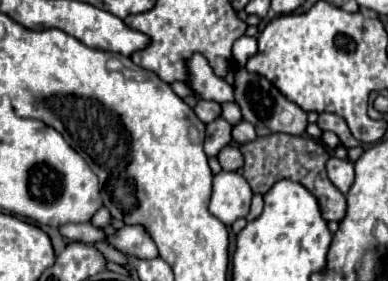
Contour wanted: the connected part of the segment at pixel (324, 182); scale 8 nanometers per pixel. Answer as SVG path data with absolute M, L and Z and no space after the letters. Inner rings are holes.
M271 134L257 138L253 142L243 144L241 148L245 156L245 166L243 166L243 176L251 184L253 192L269 192L271 186L279 180L293 180L303 184L319 202L323 218L339 222L345 216L345 196L331 184L325 172L325 162L329 158L327 148L313 138L303 138L303 136L289 136L289 134Z

